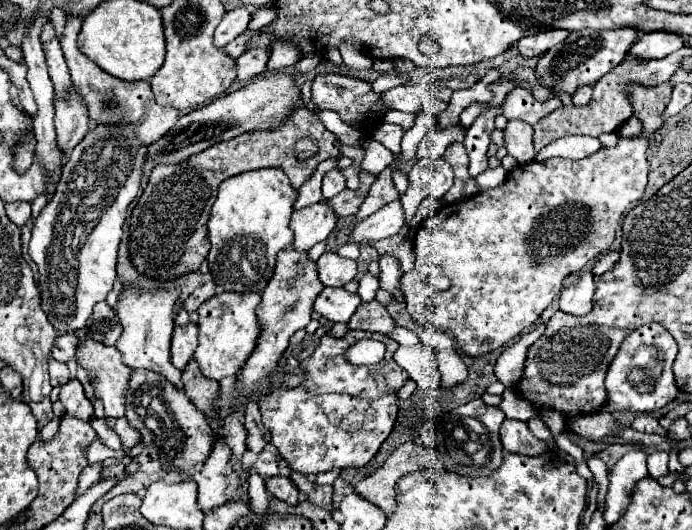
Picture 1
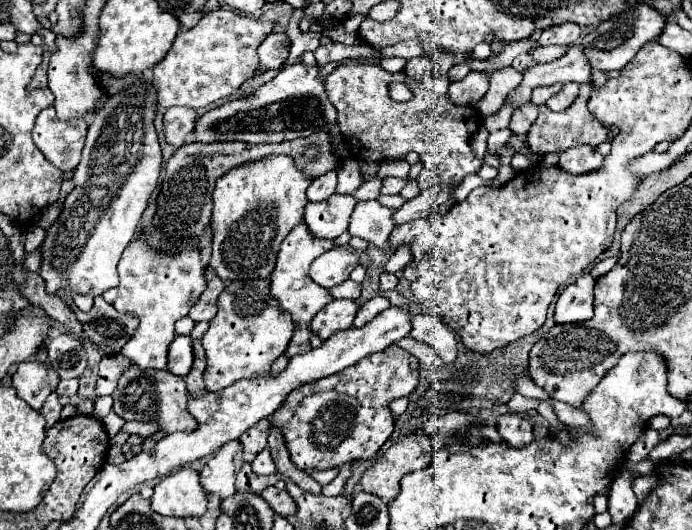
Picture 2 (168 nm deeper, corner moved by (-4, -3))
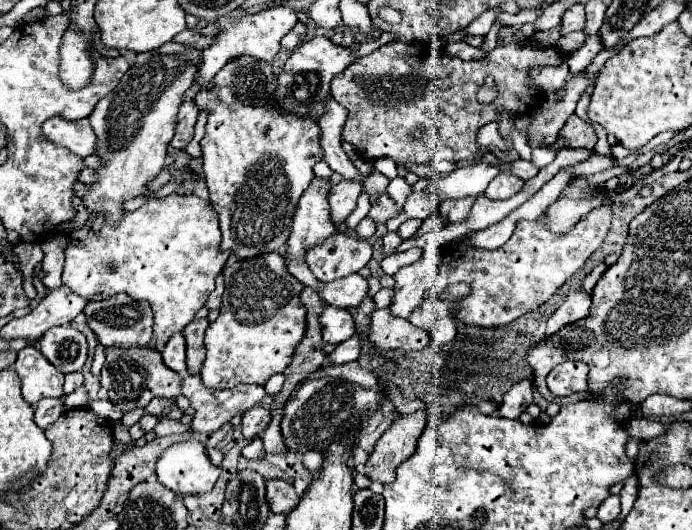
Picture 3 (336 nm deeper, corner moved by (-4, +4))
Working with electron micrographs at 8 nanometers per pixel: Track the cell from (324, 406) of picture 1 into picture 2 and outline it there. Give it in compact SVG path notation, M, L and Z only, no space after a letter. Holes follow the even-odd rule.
M398 345L386 347L380 353L366 355L352 367L346 367L340 373L318 379L318 383L308 383L308 387L300 387L300 391L292 391L286 403L272 413L270 423L282 431L286 447L290 451L290 459L302 471L316 469L332 469L342 467L350 461L370 461L378 449L386 443L386 439L394 431L394 417L388 407L392 399L410 395L418 385L418 363Z

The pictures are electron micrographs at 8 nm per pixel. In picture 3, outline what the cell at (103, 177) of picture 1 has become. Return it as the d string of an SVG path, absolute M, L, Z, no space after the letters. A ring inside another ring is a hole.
M172 40L154 52L138 54L136 62L124 74L120 84L96 104L94 112L90 114L90 124L98 136L98 144L100 144L96 154L102 156L104 166L96 170L96 176L98 176L96 184L92 188L86 188L86 192L84 192L84 202L94 216L98 216L102 212L106 222L120 220L120 216L124 214L122 204L130 198L140 198L142 192L146 190L146 182L152 180L164 168L168 146L170 146L170 140L172 140L174 128L176 128L178 108L184 102L186 90L194 84L196 68L200 68L200 50Z

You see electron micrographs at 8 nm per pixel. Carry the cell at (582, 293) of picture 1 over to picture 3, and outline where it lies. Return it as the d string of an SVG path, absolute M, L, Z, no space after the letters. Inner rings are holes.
M582 290L572 292L566 296L564 304L548 318L546 322L546 336L554 336L560 328L564 328L566 324L572 324L576 320L582 320L588 316L590 310L590 296Z

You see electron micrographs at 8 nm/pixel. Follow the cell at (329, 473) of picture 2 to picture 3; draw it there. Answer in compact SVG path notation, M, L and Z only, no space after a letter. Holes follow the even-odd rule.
M304 452L304 460L302 460L302 464L310 470L310 472L314 472L314 470L318 470L320 468L320 464L322 464L322 454L320 452Z

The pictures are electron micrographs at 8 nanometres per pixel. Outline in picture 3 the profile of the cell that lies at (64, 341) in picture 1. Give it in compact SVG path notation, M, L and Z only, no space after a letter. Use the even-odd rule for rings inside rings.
M72 326L50 328L40 340L40 352L64 374L82 370L88 354L86 338Z

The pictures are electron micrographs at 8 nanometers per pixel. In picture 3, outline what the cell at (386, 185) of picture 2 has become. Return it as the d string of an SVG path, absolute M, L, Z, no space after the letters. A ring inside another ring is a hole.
M396 176L392 182L390 182L390 186L388 186L388 196L402 208L404 206L404 202L406 202L406 198L412 194L412 188L410 188L410 184L404 180L404 178L400 178L400 176Z

